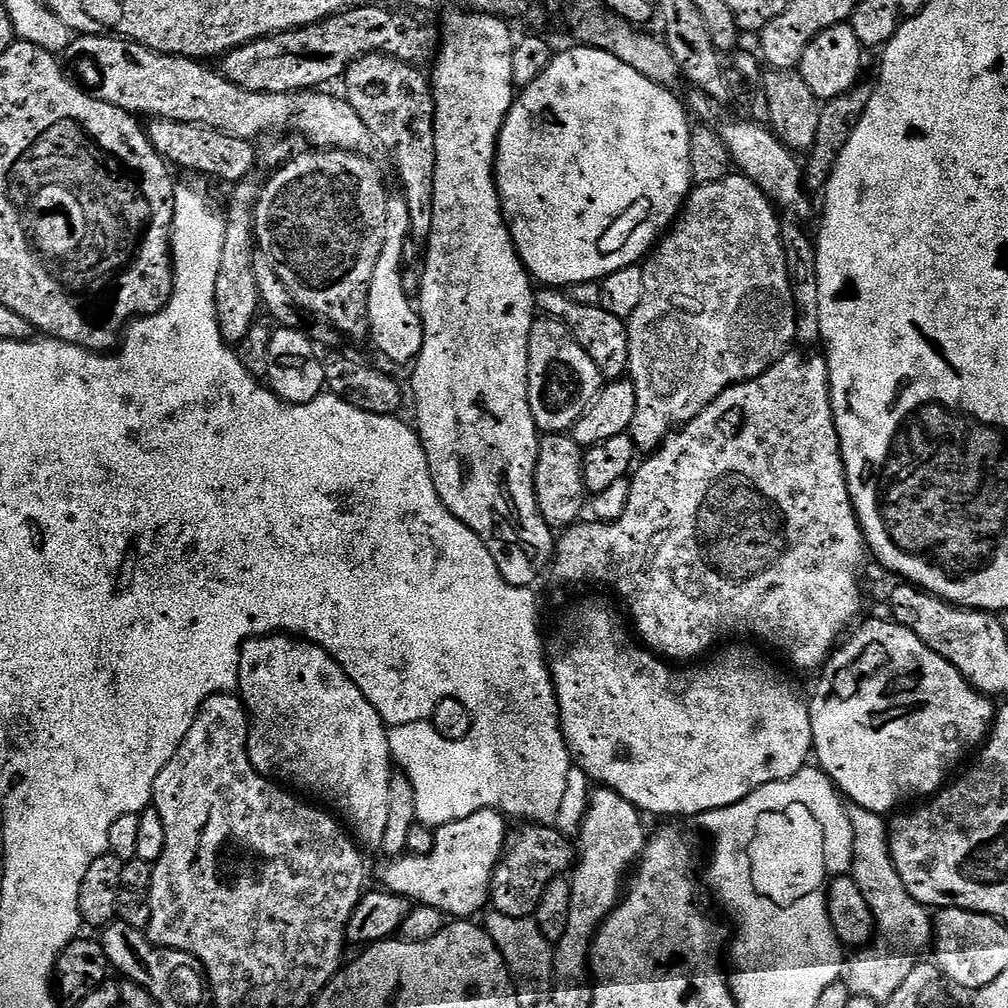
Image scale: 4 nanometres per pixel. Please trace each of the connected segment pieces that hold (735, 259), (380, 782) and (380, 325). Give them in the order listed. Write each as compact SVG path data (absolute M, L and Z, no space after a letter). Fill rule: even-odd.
M733 174L724 180L709 184L696 184L689 192L688 199L685 200L683 209L670 231L659 241L654 254L647 257L646 263L643 265L646 274L646 295L642 297L642 306L638 306L638 310L634 310L631 319L627 321L629 334L628 372L638 394L638 406L634 410L634 422L630 429L630 435L641 453L651 454L655 452L672 435L677 426L689 424L726 389L758 378L766 370L770 370L770 366L774 366L774 362L787 356L793 345L797 343L796 318L798 313L792 293L791 276L787 272L783 239L780 236L782 220L781 217L776 217L775 211L777 212L777 209L767 194L753 180L749 180L743 174Z
M292 634L254 636L252 639L246 641L240 651L240 686L238 695L243 700L244 707L247 708L250 717L248 726L248 753L250 754L250 762L257 770L264 776L277 782L289 780L293 784L293 786L291 785L293 789L301 788L301 790L296 790L299 790L301 793L309 792L310 795L317 796L317 798L312 797L317 801L325 800L325 802L320 802L327 805L343 821L347 831L365 849L367 849L366 847L374 848L374 850L382 849L382 838L386 838L386 825L388 819L390 819L390 782L394 775L394 761L392 759L392 751L388 745L388 728L382 717L378 714L376 707L366 698L366 694L362 694L362 690L358 690L356 683L348 677L344 667L326 649L320 648L319 645L312 643L310 640L297 638Z
M400 194L389 195L382 258L378 258L378 266L374 266L374 278L370 278L368 331L377 350L392 364L411 365L422 350L424 341L424 323L420 320L417 305L408 301L408 292L404 289L404 247L410 244L411 230L408 201Z

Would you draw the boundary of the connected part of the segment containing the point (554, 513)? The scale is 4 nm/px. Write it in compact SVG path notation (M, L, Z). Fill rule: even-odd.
M554 432L540 437L540 453L534 474L534 490L538 510L549 528L563 530L571 528L581 519L580 511L586 508L584 486L584 453L578 442L570 434Z

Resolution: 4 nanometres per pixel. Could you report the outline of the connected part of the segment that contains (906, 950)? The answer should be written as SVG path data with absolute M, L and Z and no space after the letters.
M851 805L848 808L851 829L854 830L854 846L852 847L852 879L858 883L859 890L865 895L867 905L874 914L877 935L875 940L861 949L857 949L847 961L844 971L844 982L853 996L870 998L877 1004L883 1004L894 996L895 991L906 982L907 975L918 963L917 956L927 945L931 945L934 938L934 922L929 909L906 890L902 878L898 877L897 867L893 864L889 852L888 822L881 814L866 810L864 807Z

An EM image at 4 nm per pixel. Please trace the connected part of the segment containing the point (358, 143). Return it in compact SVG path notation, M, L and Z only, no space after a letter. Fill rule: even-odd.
M80 34L73 39L72 43L66 49L66 56L72 59L71 71L78 77L79 83L87 88L89 92L93 93L98 99L110 102L114 106L124 108L126 111L133 114L141 114L145 112L148 118L157 118L168 120L177 120L182 123L204 124L206 127L214 127L220 131L228 132L230 135L237 136L240 139L248 141L255 141L256 136L264 136L267 132L280 132L283 128L288 128L292 124L292 128L296 132L301 132L306 139L309 140L311 147L316 150L327 150L330 148L343 148L345 152L358 152L361 154L371 153L371 148L374 148L373 136L366 126L366 122L362 122L362 118L358 118L358 114L354 110L354 106L348 104L347 99L336 96L331 96L328 90L305 90L303 92L283 92L282 94L270 94L269 92L251 92L242 86L238 86L234 82L230 82L225 76L220 75L219 71L207 68L207 63L201 62L196 58L189 58L186 56L169 56L167 52L156 52L153 48L142 46L136 40L126 40L111 34Z

